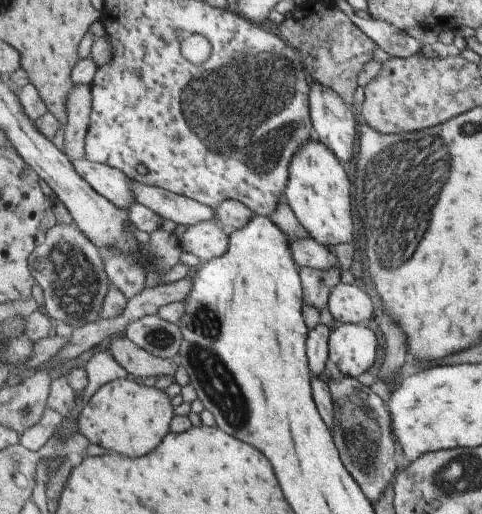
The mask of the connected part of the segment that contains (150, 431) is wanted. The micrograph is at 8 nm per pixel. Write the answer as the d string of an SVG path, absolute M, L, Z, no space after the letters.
M123 378L108 382L100 388L81 410L80 432L93 444L114 450L131 458L151 454L163 438L172 432L175 412L171 397L152 386Z

